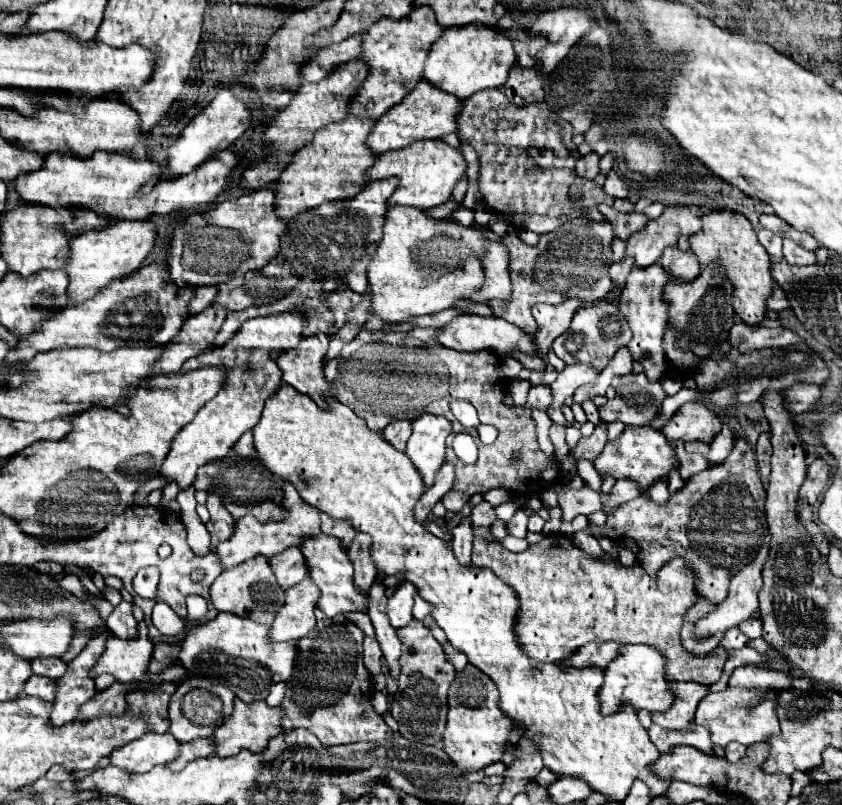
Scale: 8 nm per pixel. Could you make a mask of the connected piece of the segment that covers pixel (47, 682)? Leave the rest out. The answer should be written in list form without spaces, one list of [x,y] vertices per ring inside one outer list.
[[[34,674],[28,682],[26,682],[26,688],[24,688],[24,694],[30,694],[30,696],[40,696],[44,700],[54,700],[54,694],[58,690],[58,684],[56,680],[48,678],[48,676],[38,676]]]

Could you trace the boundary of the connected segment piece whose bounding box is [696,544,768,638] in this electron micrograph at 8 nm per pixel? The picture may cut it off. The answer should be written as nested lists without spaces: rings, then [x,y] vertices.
[[[768,544],[760,548],[756,558],[744,566],[730,582],[730,592],[718,608],[696,622],[696,636],[708,638],[726,632],[758,612],[758,592],[762,588],[762,566],[768,558]]]

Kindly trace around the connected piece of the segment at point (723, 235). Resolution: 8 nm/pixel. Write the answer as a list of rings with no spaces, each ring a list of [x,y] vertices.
[[[712,210],[702,216],[702,230],[690,236],[690,248],[698,256],[700,264],[706,266],[714,258],[722,256],[722,266],[734,284],[734,310],[748,326],[758,326],[766,318],[766,298],[774,288],[774,278],[770,274],[772,260],[766,248],[758,242],[752,224],[738,214],[732,222],[732,210]]]

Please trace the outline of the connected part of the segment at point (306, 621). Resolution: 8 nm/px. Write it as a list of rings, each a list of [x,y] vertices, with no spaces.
[[[304,578],[296,586],[286,590],[286,604],[278,610],[276,622],[270,628],[272,642],[296,642],[308,636],[316,628],[316,604],[318,604],[318,586]]]

